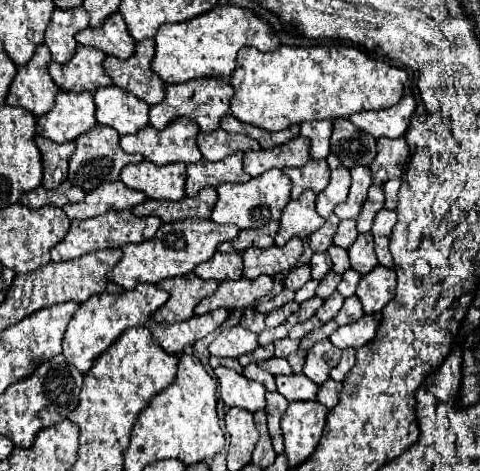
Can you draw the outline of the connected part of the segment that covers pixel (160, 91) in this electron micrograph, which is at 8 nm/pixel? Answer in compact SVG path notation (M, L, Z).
M141 40L135 44L135 54L129 60L119 60L115 56L107 56L103 60L103 68L113 84L129 94L135 94L149 106L163 102L165 84L151 70L151 60L155 54L153 40Z

